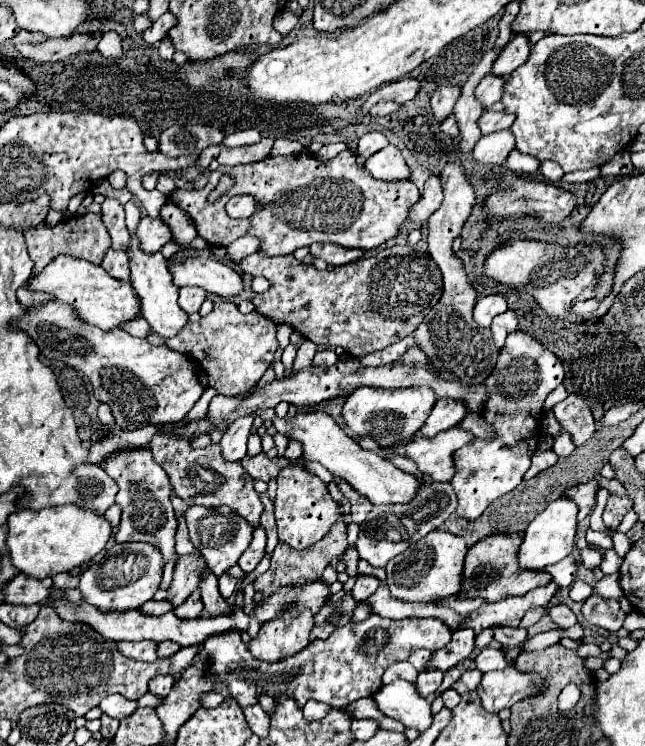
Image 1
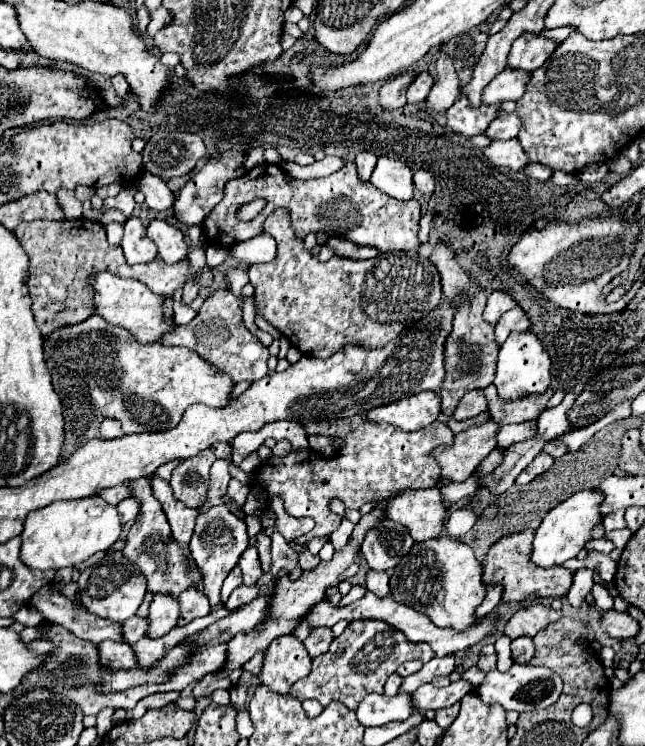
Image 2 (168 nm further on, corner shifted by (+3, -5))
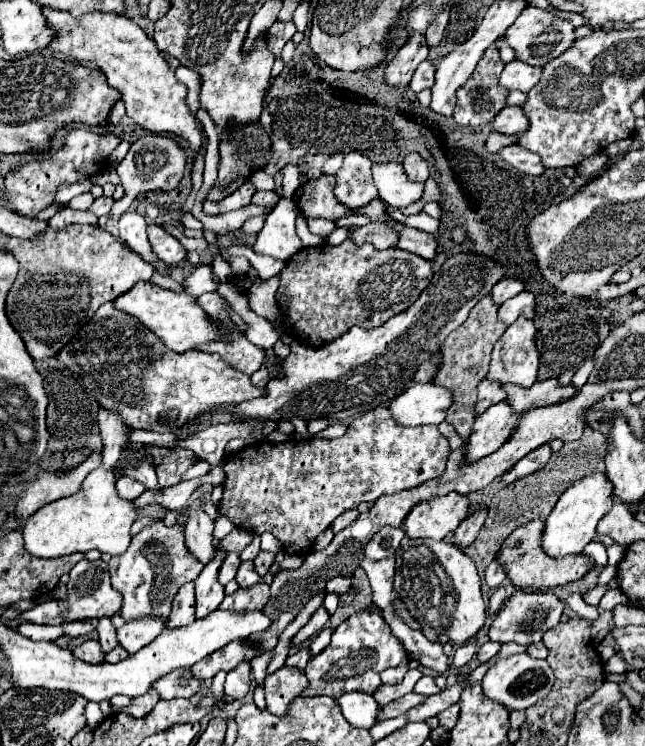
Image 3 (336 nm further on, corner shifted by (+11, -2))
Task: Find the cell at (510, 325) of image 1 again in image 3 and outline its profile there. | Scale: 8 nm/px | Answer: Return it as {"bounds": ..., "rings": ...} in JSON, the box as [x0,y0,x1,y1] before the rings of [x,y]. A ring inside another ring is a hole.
{"bounds":[499,290,535,326],"rings":[[[523,290],[521,294],[503,302],[499,308],[499,314],[501,314],[501,320],[507,322],[507,326],[515,322],[519,316],[533,318],[535,316],[535,296],[529,290]]]}

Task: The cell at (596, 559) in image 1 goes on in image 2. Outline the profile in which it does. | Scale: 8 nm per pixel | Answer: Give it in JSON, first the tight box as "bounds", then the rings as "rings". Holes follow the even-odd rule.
{"bounds":[591,583,613,611],"rings":[[[595,583],[595,585],[593,585],[591,595],[595,597],[595,607],[597,607],[597,609],[603,609],[603,611],[613,609],[613,597],[609,595],[609,591],[607,591],[601,583]]]}

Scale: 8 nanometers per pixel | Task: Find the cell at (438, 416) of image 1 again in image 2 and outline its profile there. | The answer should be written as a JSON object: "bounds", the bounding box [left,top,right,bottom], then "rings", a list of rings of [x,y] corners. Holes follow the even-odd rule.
{"bounds":[449,391,487,421],"rings":[[[467,391],[461,401],[457,403],[453,415],[449,419],[453,421],[463,421],[463,419],[471,419],[471,417],[477,417],[479,413],[487,411],[487,405],[485,405],[485,397],[481,391]]]}

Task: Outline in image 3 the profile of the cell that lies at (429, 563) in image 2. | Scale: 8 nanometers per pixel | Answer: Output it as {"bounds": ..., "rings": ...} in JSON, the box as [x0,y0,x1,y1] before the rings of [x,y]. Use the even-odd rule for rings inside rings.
{"bounds":[393,536,487,646],"rings":[[[407,536],[401,540],[401,546],[395,554],[397,554],[397,574],[395,574],[393,586],[401,594],[401,600],[405,608],[409,610],[409,614],[421,624],[421,632],[425,634],[425,638],[437,644],[449,642],[453,646],[461,646],[469,642],[471,638],[475,638],[475,634],[485,624],[487,604],[481,596],[481,582],[479,582],[477,568],[473,566],[473,560],[445,540],[439,540],[439,542],[431,538],[411,540]]]}

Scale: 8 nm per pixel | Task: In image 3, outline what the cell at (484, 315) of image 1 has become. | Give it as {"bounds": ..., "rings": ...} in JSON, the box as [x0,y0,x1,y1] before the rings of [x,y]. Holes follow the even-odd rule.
{"bounds":[491,278,525,304],"rings":[[[503,278],[503,280],[493,288],[493,294],[491,294],[491,296],[493,296],[493,302],[503,304],[505,300],[517,296],[517,294],[523,292],[523,290],[525,290],[525,286],[523,286],[521,280],[517,280],[517,278]]]}

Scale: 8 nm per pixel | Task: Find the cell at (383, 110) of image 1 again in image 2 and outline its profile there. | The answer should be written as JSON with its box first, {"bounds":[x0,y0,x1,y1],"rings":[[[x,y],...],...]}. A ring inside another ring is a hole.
{"bounds":[379,69,415,111],"rings":[[[409,69],[405,73],[401,73],[401,77],[395,77],[393,81],[385,83],[379,91],[379,105],[385,111],[395,111],[401,109],[405,105],[405,89],[409,87],[409,83],[413,81],[415,71]]]}

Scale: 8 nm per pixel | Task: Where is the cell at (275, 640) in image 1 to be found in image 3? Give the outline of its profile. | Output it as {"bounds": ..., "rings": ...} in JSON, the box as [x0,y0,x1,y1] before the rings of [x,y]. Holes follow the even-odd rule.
{"bounds":[265,666,309,716],"rings":[[[287,666],[279,668],[275,674],[265,678],[265,698],[267,698],[267,710],[275,716],[285,716],[289,712],[289,706],[295,698],[301,696],[301,692],[309,686],[307,678],[299,670],[289,670]]]}

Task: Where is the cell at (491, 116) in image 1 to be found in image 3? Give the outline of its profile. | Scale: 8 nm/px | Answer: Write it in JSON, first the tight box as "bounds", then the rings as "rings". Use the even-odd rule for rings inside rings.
{"bounds":[491,106,529,134],"rings":[[[505,106],[501,114],[493,120],[491,128],[501,134],[521,134],[529,126],[529,118],[525,116],[521,106]]]}

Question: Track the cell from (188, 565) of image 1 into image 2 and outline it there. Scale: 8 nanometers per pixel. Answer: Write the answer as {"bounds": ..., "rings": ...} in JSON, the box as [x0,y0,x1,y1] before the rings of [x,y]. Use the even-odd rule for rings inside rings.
{"bounds":[147,593,179,637],"rings":[[[157,593],[149,607],[147,637],[161,637],[169,633],[179,619],[179,601],[171,593]]]}

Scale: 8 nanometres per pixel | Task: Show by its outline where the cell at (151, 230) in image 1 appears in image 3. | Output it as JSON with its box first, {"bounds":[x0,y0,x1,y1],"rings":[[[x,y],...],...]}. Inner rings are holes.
{"bounds":[147,226,187,264],"rings":[[[149,226],[147,234],[149,234],[151,248],[153,248],[153,252],[157,254],[159,260],[163,260],[165,264],[183,262],[187,250],[181,246],[181,242],[177,238],[169,236],[161,226]]]}

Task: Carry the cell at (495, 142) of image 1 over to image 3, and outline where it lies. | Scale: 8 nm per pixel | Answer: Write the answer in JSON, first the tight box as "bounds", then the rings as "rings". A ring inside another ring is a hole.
{"bounds":[501,144,545,176],"rings":[[[513,144],[513,146],[507,146],[503,148],[501,152],[501,158],[505,162],[509,162],[513,168],[521,170],[523,174],[531,174],[531,176],[541,176],[545,172],[543,164],[541,164],[541,158],[525,148],[521,148],[519,144]]]}

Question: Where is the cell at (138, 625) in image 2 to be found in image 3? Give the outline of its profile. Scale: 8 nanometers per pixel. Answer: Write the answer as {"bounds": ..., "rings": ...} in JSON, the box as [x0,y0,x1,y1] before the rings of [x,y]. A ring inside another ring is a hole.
{"bounds":[97,618,117,654],"rings":[[[101,618],[97,624],[97,638],[101,644],[101,652],[109,654],[117,646],[117,630],[113,628],[109,618]]]}

